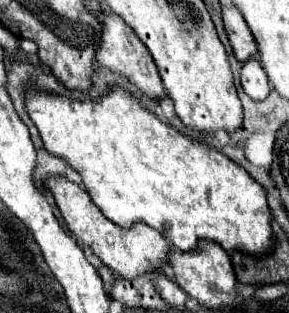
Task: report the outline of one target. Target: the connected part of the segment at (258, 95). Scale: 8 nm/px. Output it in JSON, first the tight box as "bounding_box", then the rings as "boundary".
{"bounding_box":[240,59,270,101],"boundary":[[[250,59],[250,61],[242,63],[240,81],[242,81],[244,93],[250,95],[254,101],[262,101],[262,99],[266,99],[268,93],[270,93],[268,77],[266,77],[262,65],[260,65],[256,59]]]}

